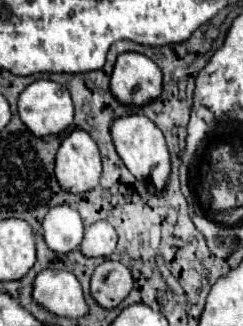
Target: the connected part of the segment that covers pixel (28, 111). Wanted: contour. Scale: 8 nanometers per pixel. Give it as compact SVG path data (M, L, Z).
M39 79L19 95L19 117L37 137L59 135L73 121L71 95L63 85Z

